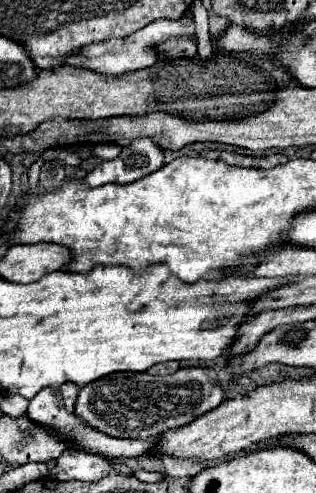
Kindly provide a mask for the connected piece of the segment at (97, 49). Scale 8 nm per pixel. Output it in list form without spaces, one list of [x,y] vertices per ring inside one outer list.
[[[183,16],[181,20],[155,20],[151,24],[147,24],[145,28],[141,28],[139,32],[127,36],[127,38],[115,38],[115,40],[105,40],[105,42],[97,42],[97,44],[89,44],[83,48],[83,52],[75,52],[75,56],[67,56],[67,60],[63,60],[63,64],[67,66],[81,66],[93,72],[103,72],[103,74],[125,74],[125,72],[133,72],[133,70],[141,70],[147,66],[153,66],[155,60],[159,58],[155,54],[155,46],[171,36],[181,36],[181,34],[193,34],[195,26],[193,20]]]

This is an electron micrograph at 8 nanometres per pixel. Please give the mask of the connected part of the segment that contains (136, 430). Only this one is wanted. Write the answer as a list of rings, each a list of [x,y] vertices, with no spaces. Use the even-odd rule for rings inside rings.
[[[181,368],[171,376],[151,376],[147,372],[115,372],[103,380],[93,380],[83,386],[77,396],[75,414],[83,418],[91,428],[113,438],[151,438],[173,428],[181,428],[193,422],[197,416],[211,412],[223,402],[223,390],[219,382],[207,382],[197,376],[197,368]]]

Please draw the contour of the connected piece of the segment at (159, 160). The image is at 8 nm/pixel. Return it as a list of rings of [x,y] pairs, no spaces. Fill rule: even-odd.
[[[139,138],[139,140],[133,140],[131,146],[123,148],[117,158],[97,164],[85,176],[85,182],[91,188],[97,188],[109,182],[129,184],[133,180],[139,180],[159,170],[161,164],[163,164],[163,150],[151,138]]]

